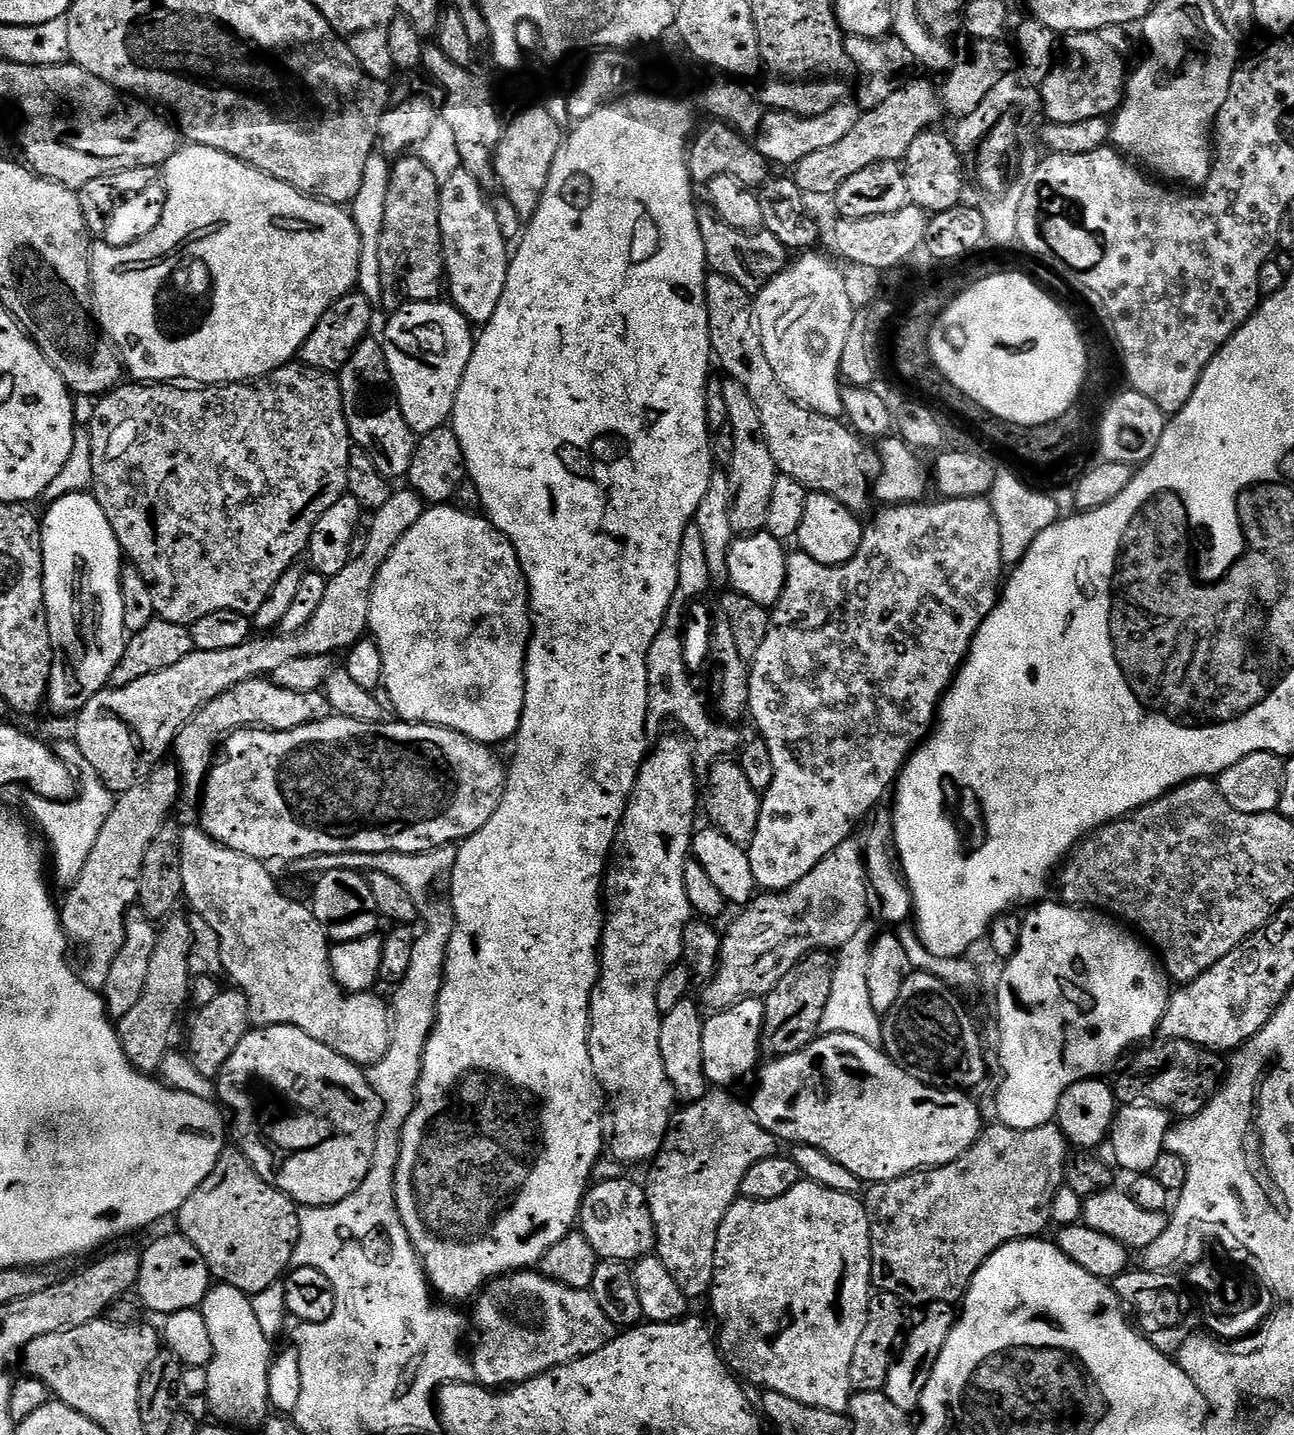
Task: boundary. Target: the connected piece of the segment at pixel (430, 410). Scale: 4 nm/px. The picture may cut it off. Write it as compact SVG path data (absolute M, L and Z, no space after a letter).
M423 300L417 304L407 303L395 309L389 316L392 317L389 318L388 325L384 328L384 336L382 335L386 366L390 366L396 397L410 430L414 434L423 434L435 428L445 427L452 415L458 386L466 374L466 366L472 357L473 325L468 323L468 319L451 302Z

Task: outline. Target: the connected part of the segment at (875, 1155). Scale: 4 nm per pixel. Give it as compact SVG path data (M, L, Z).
M832 1032L828 1035L819 1035L813 1040L810 1046L806 1046L800 1052L795 1052L789 1056L778 1056L769 1059L769 1064L759 1073L760 1081L756 1084L756 1093L750 1099L752 1117L765 1128L765 1130L775 1136L777 1141L784 1142L789 1140L789 1145L795 1146L805 1144L814 1146L822 1150L831 1160L846 1166L850 1174L854 1174L861 1182L869 1185L884 1184L887 1180L909 1176L911 1172L923 1172L929 1168L941 1168L944 1164L954 1162L975 1140L980 1137L982 1123L980 1124L980 1108L967 1096L964 1090L945 1090L940 1086L924 1084L921 1080L914 1079L905 1068L900 1068L888 1055L885 1054L883 1047L870 1045L862 1039L855 1037L854 1034Z

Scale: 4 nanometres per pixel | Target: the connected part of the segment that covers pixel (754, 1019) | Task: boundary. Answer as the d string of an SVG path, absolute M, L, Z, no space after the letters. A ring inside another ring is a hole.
M743 1000L721 1012L712 1012L702 1030L702 1066L704 1077L712 1086L732 1086L735 1080L755 1073L756 1059L762 1056L760 1036L764 1033L764 1001Z

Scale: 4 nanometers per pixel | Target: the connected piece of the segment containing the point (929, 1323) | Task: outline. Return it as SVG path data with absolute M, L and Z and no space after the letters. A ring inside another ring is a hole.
M946 1302L927 1305L923 1312L924 1317L913 1326L912 1333L910 1328L902 1347L895 1353L890 1374L886 1374L886 1386L882 1389L886 1398L890 1398L894 1406L898 1406L898 1410L909 1414L920 1411L926 1382L930 1382L930 1374L938 1362L938 1354L942 1354L942 1346L946 1346L946 1338L950 1338L950 1330L955 1326L958 1315L957 1309Z

